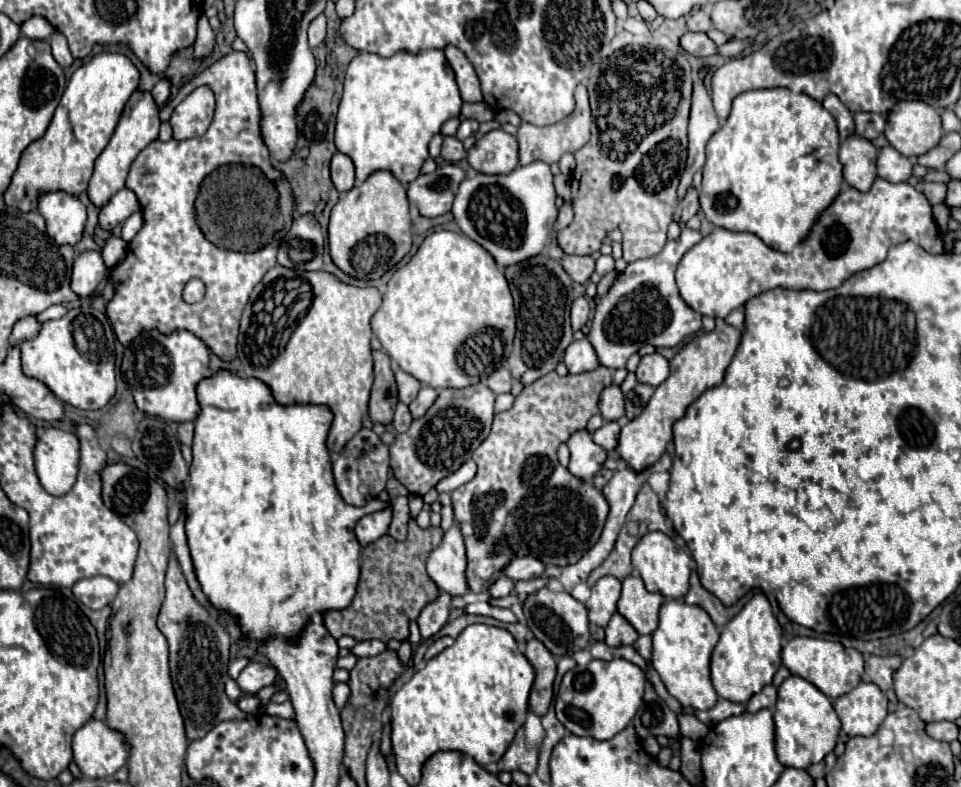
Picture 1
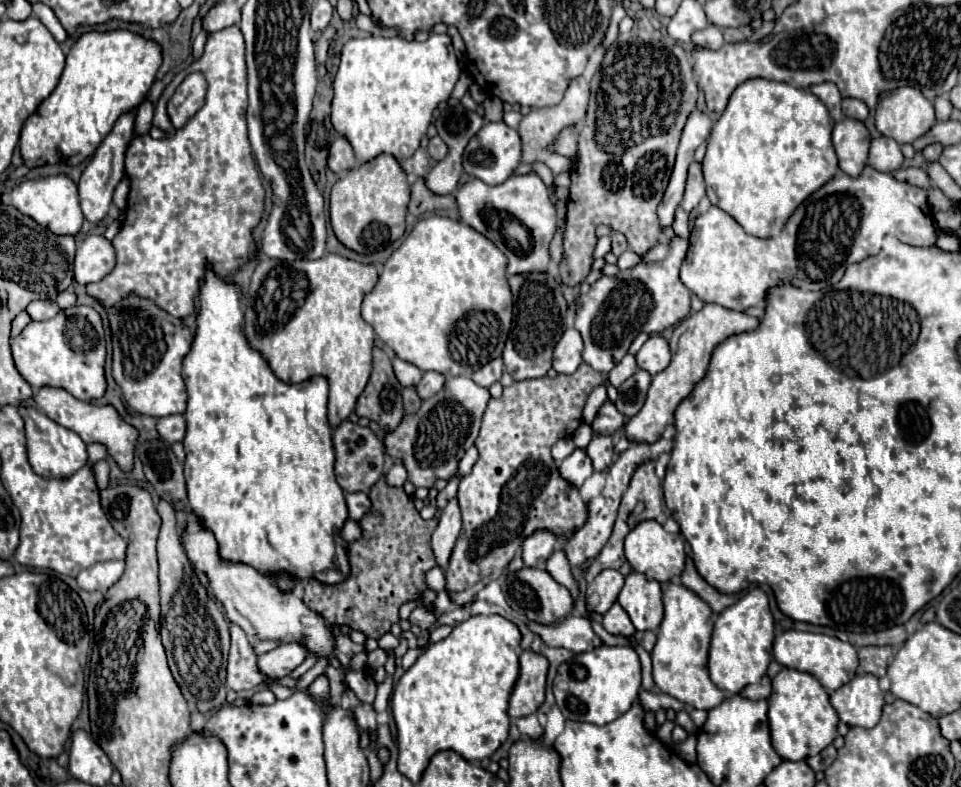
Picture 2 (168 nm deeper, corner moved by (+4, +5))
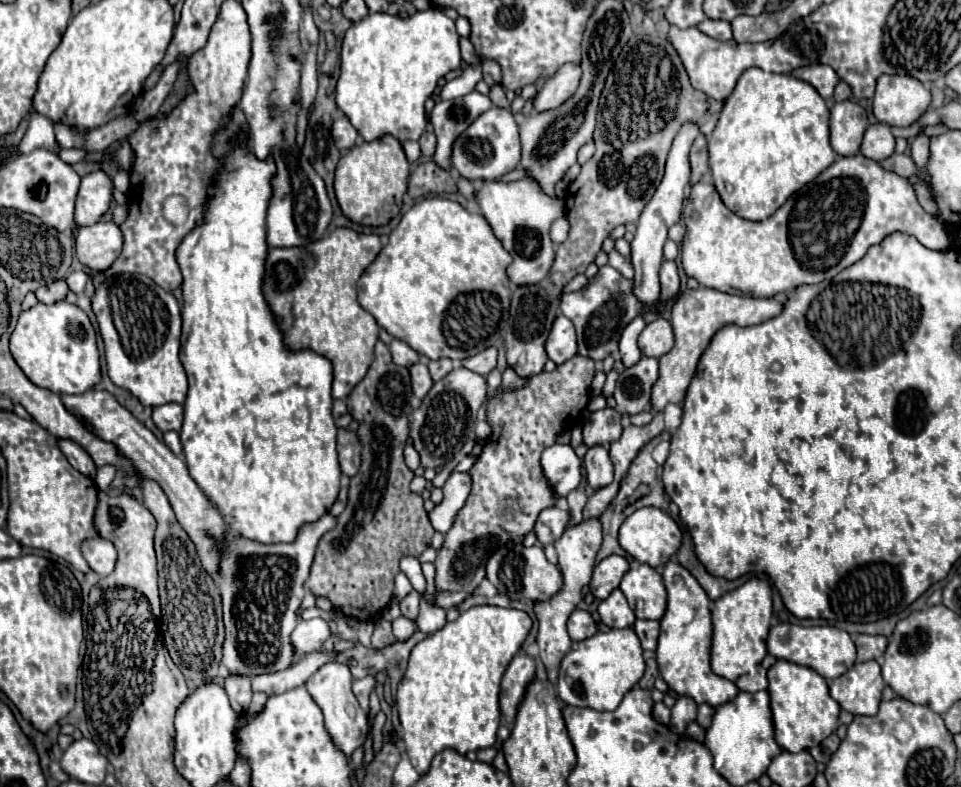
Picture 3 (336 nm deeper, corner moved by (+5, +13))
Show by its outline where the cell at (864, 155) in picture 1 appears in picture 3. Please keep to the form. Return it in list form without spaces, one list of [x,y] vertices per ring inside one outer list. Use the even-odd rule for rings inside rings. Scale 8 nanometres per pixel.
[[[836,102],[830,108],[830,144],[840,156],[852,156],[860,150],[864,130],[868,126],[866,110],[852,102]]]

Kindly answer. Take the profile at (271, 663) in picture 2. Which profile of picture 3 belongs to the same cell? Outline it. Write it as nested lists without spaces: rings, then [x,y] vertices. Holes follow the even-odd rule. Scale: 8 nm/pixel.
[[[322,618],[300,620],[300,624],[296,626],[296,630],[292,634],[294,650],[298,650],[298,656],[312,652],[312,650],[318,650],[330,638],[330,634],[332,634],[330,626]]]

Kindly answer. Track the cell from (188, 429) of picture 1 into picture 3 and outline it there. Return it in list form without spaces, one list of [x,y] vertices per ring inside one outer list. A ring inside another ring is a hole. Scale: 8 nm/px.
[[[172,402],[156,406],[152,418],[162,432],[166,432],[166,430],[176,430],[178,432],[182,428],[182,406],[172,404]]]

